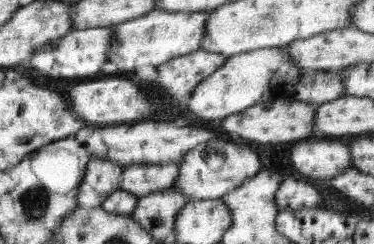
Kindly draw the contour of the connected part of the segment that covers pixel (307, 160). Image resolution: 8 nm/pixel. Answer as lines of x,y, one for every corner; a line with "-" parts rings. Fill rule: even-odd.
337,138
327,140
303,139
292,144
288,158
293,172
315,180
331,180
351,168
351,154
347,144

